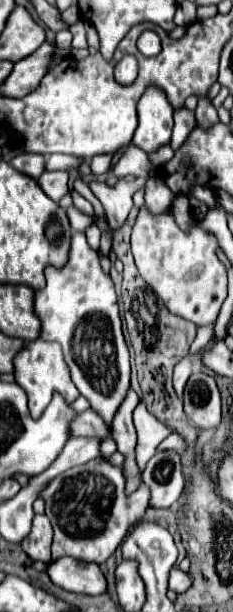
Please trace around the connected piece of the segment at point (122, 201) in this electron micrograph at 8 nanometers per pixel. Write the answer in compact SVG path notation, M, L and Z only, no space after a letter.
M94 180L94 182L90 182L90 190L102 202L110 228L116 230L124 224L124 220L130 214L132 194L136 190L140 190L140 182L118 182L116 186L108 186L106 182Z

